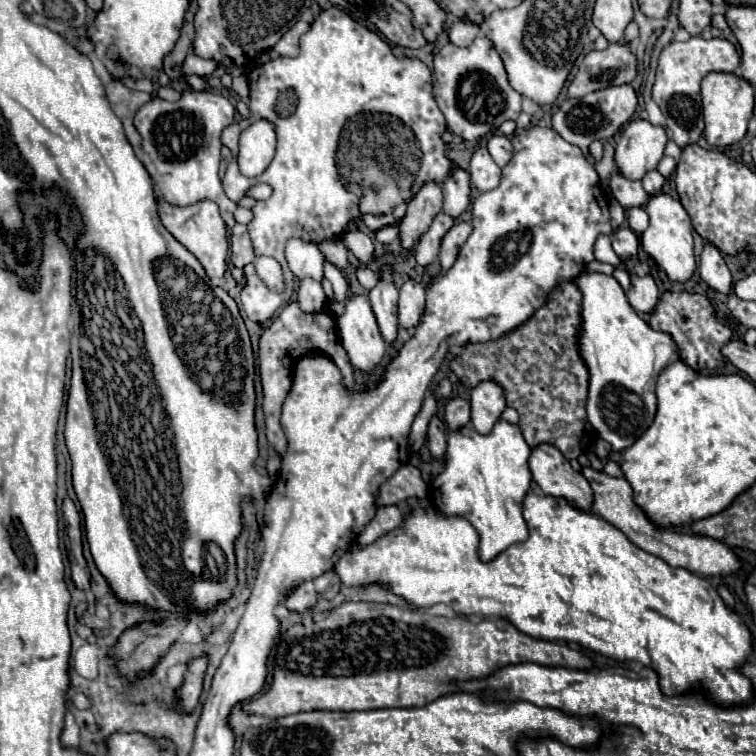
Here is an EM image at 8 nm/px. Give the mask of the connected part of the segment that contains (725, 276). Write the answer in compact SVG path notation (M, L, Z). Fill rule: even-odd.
M712 245L704 247L704 251L700 255L698 271L700 271L700 279L710 289L714 289L718 293L724 293L724 295L728 295L732 291L734 283L732 283L730 269L726 267L726 261L716 247L712 247Z

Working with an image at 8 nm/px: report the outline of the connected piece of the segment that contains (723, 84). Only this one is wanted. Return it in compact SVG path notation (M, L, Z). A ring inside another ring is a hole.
M712 71L702 79L702 113L706 123L704 135L710 145L724 147L738 143L748 129L752 111L754 111L754 85L750 81L744 81L744 77L738 77L734 73Z

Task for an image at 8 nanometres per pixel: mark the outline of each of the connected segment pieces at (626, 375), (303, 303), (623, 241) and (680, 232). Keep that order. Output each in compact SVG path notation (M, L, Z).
M582 273L574 281L584 299L582 299L582 333L580 333L580 353L590 371L590 391L588 391L588 421L598 431L598 435L610 443L614 451L622 451L630 447L654 421L656 415L656 393L652 387L648 389L654 377L654 361L656 361L656 347L668 343L674 347L674 341L668 333L652 329L634 309L628 305L628 299L614 277L602 273Z
M304 277L298 281L298 303L300 307L310 311L320 311L326 307L326 295L318 281L312 281L312 277Z
M620 227L612 235L612 247L620 259L630 259L638 253L638 235L630 227Z
M658 193L652 195L650 201L644 205L648 217L650 217L650 225L648 229L640 235L640 243L644 247L644 251L666 271L666 275L672 281L688 281L696 269L696 261L694 261L694 237L692 237L692 223L690 217L686 213L686 209L682 207L680 199L668 195L668 193Z

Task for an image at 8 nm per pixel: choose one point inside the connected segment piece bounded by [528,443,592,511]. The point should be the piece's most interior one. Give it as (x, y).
(550, 469)

